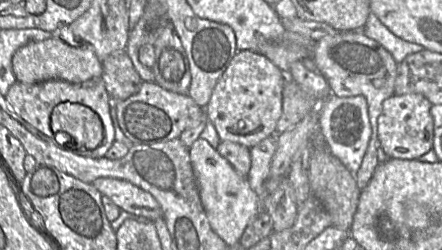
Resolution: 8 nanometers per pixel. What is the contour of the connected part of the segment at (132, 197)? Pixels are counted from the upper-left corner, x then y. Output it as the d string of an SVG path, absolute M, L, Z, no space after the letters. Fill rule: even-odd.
M100 177L95 179L92 185L102 195L109 197L121 210L151 221L162 217L161 206L154 196L126 180Z

